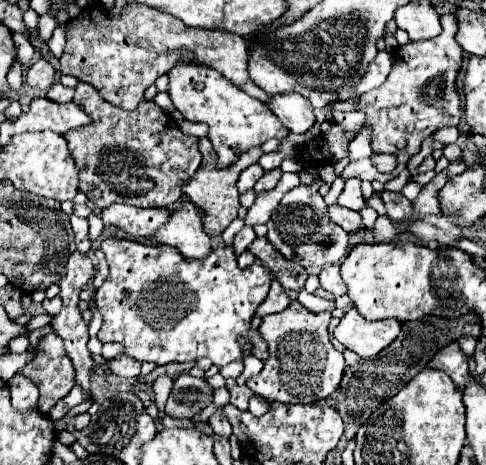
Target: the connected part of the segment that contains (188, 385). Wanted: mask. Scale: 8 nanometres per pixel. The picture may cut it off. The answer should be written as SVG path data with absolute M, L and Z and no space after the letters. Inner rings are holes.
M180 374L168 396L164 412L172 418L192 418L198 410L212 402L212 394L214 390L206 380L194 378L190 374Z

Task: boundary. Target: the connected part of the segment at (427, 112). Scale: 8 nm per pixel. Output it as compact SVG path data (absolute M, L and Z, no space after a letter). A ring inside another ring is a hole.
M454 14L442 16L442 34L430 40L408 42L392 54L392 70L386 82L360 96L356 108L366 114L364 126L372 130L372 150L394 150L398 170L404 170L408 160L420 152L422 140L438 128L458 126L460 96L456 92L456 76L462 64L462 48L454 40L458 22Z

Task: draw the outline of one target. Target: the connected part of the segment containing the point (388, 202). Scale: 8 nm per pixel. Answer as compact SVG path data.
M382 192L382 202L394 222L404 222L404 216L412 214L410 200L404 198L400 192Z

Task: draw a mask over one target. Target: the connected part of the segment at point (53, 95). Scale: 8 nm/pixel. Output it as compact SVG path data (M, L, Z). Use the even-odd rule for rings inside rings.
M54 84L54 86L46 92L46 98L48 98L48 100L60 102L60 104L72 102L72 96L74 96L74 88L66 88L66 86L62 86L62 84Z

